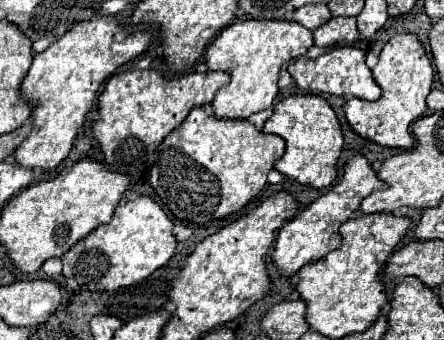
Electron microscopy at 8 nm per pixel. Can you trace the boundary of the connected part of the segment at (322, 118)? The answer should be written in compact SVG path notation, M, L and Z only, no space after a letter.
M291 95L283 101L279 101L273 107L271 117L265 121L263 133L273 133L285 139L285 155L275 163L275 169L313 189L329 187L335 177L337 169L335 163L339 159L339 153L343 149L343 133L341 125L337 121L335 111L329 107L329 103L319 95Z

